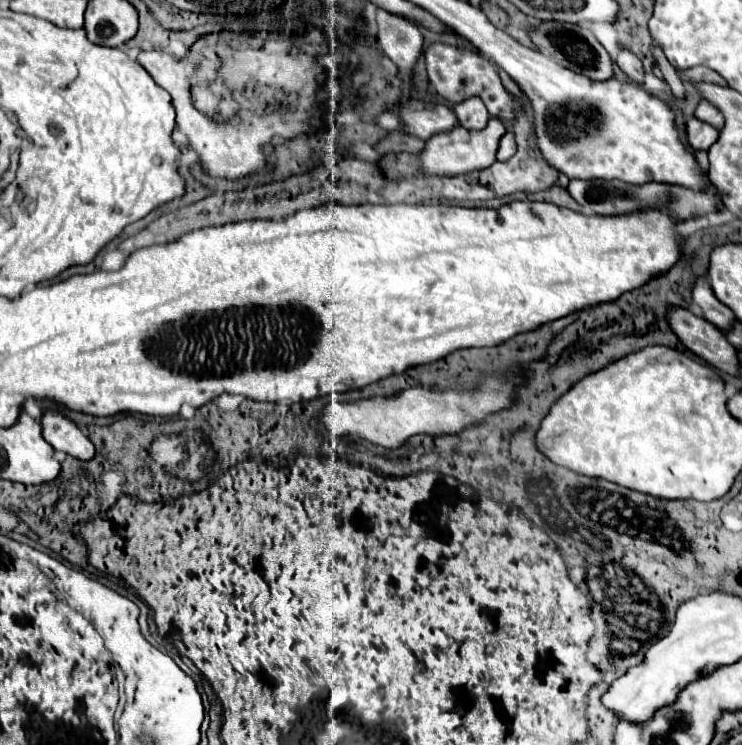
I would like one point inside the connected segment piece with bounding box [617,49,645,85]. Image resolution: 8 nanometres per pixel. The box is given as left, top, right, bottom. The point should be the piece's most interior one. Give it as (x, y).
(629, 64)

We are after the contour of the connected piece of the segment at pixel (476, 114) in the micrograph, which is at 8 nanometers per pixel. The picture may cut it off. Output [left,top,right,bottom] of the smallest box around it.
[455,97,489,131]

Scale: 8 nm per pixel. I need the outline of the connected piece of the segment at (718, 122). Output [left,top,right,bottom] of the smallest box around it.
[695,101,725,131]

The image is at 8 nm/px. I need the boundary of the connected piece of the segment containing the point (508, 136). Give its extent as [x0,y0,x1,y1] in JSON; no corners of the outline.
[497,131,517,161]

